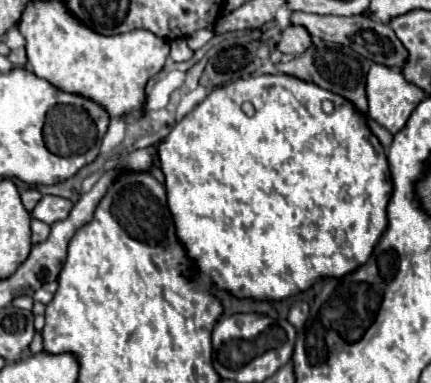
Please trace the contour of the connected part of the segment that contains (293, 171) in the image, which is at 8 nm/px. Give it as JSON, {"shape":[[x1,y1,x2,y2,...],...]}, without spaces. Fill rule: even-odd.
{"shape":[[252,75,248,79,236,79,228,85,216,87,196,109,192,109,184,119,170,127,170,133,156,145,160,169,164,173,168,209,174,217,174,227,186,255,198,265,202,275,206,275,214,287,228,291,240,299,256,299,256,301,284,301,292,295,298,295,310,289,314,283,322,281,322,277,344,277,364,265,378,243,378,237,386,231,386,205,392,195,392,179,386,153,382,155,382,145,370,131,366,123,366,115,354,109,354,103,342,101,336,103,334,95,310,81,302,81,290,75],[330,99,334,103,334,111,326,113,322,109,322,101],[246,105,252,107,252,113,246,111]]}

